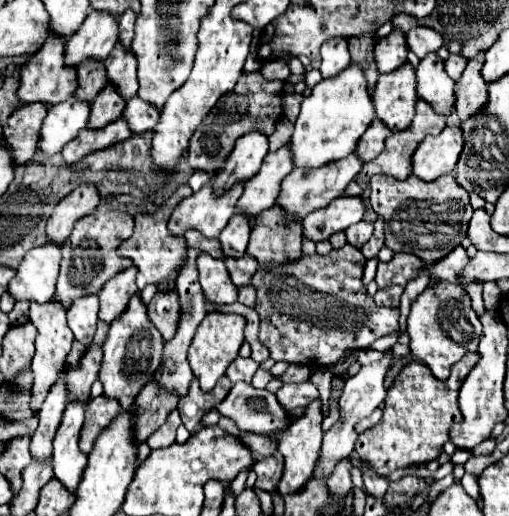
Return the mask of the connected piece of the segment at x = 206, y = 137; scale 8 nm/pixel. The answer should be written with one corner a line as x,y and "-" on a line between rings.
254,71
252,75
240,75
236,87
218,99
218,103
210,109
210,113
192,135
188,147
190,167
212,173
222,165
222,159
230,155
230,151
234,149
234,141
240,135
248,131
270,133
266,127
266,117
282,117
282,87
282,79
266,79
260,71

